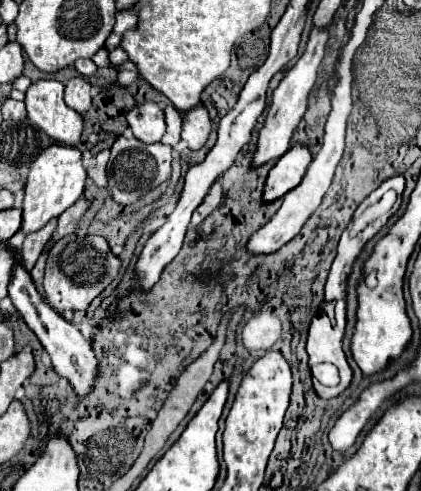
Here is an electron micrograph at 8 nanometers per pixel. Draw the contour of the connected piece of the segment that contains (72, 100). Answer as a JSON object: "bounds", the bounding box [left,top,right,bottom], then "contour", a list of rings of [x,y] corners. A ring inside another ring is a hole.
{"bounds":[65,77,93,113],"contour":[[[73,77],[67,81],[65,85],[65,103],[79,111],[79,113],[85,113],[91,103],[93,103],[93,97],[91,97],[91,83],[85,79],[85,77]]]}

